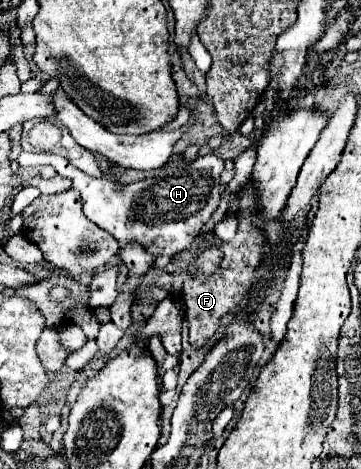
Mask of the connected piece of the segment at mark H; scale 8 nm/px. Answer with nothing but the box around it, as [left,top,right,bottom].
[18,152,224,256]

